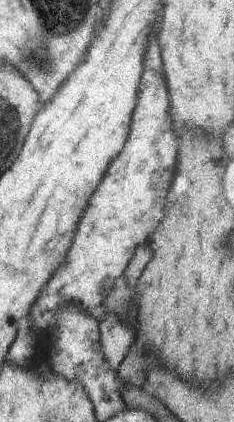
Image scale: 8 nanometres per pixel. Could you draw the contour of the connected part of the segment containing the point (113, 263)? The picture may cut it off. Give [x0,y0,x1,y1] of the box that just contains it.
[25,34,179,381]

